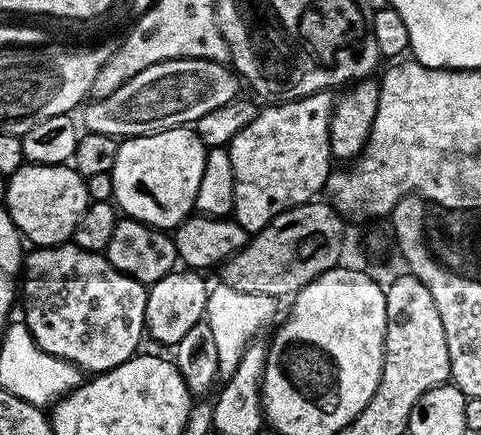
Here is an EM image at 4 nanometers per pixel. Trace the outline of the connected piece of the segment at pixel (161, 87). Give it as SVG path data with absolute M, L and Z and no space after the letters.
M206 58L163 60L159 64L145 66L143 72L139 72L139 76L131 76L131 80L127 80L123 88L111 92L111 96L86 101L80 111L82 114L81 118L79 114L79 122L88 132L103 132L118 140L138 138L144 134L154 134L176 126L188 127L197 122L201 116L205 116L207 112L221 108L236 99L239 94L237 89L240 86L243 86L242 79L226 63L212 62Z

